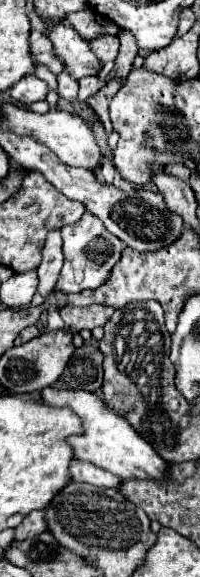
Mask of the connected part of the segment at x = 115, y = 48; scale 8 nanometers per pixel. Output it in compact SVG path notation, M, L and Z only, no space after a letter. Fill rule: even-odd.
M99 34L93 40L89 40L89 46L101 64L115 60L119 54L119 40L113 34Z

